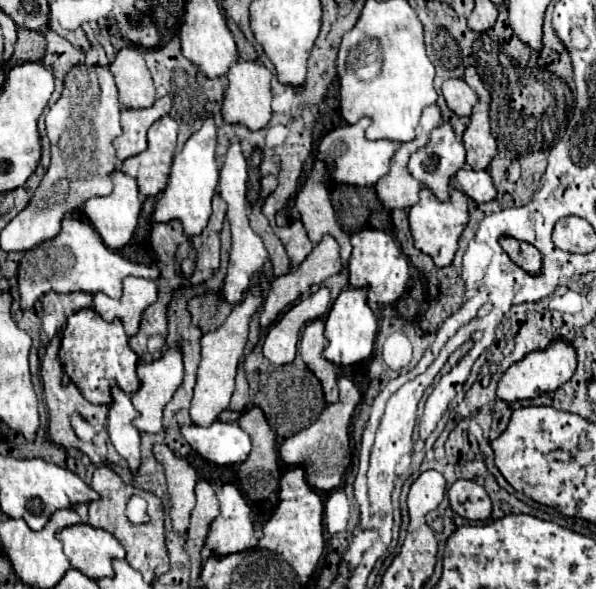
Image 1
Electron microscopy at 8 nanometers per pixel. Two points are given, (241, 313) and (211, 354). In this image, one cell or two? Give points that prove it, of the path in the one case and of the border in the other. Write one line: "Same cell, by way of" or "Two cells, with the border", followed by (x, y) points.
Same cell, by way of (229, 338)

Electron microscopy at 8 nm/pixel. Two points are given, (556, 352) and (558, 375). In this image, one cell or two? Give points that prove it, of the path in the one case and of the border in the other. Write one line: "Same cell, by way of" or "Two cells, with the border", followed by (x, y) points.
Same cell, by way of (555, 376)

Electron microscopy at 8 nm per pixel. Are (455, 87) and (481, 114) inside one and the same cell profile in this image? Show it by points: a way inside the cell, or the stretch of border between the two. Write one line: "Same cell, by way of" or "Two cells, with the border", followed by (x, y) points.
Two cells, with the border (461, 75), (479, 96), (479, 102), (474, 106), (470, 117)

